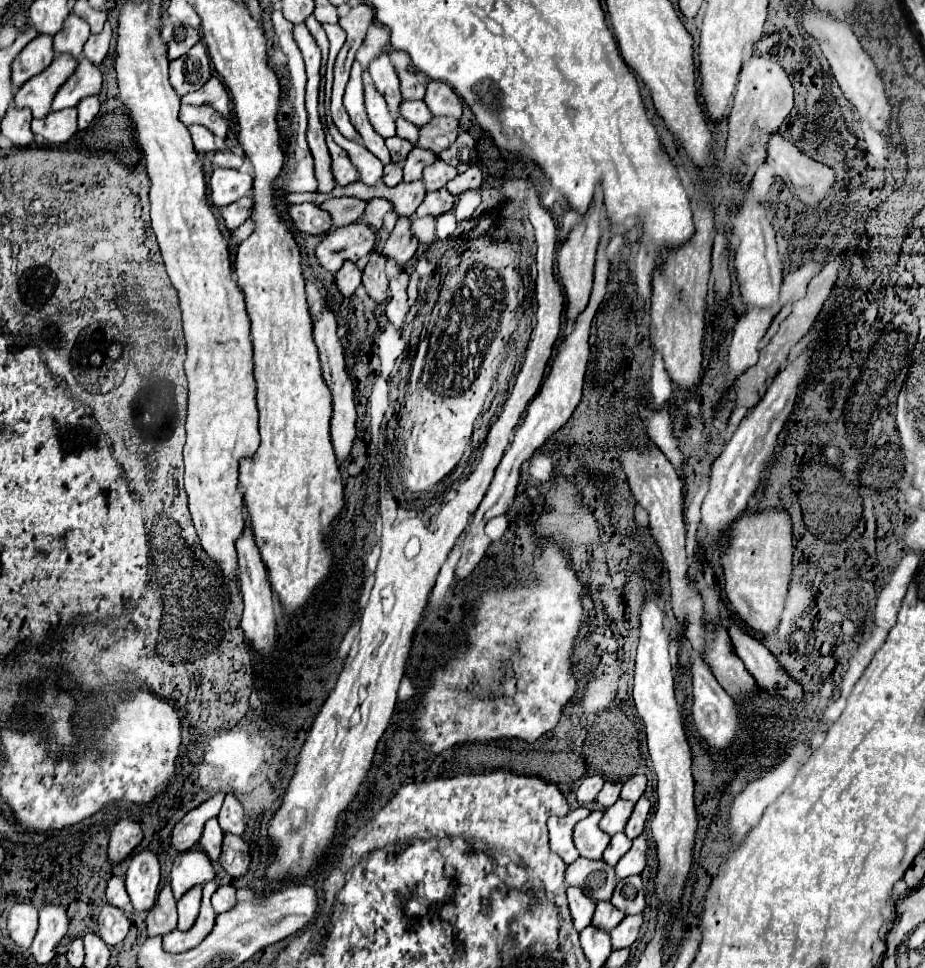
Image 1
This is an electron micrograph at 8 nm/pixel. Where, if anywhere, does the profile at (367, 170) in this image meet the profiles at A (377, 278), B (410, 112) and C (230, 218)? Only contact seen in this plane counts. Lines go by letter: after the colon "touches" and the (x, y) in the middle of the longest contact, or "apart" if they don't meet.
A: apart
B: apart
C: apart

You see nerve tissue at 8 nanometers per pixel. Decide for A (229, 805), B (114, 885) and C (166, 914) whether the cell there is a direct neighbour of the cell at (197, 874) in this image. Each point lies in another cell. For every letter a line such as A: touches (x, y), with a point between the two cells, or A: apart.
A: apart
B: apart
C: touches (172, 891)

